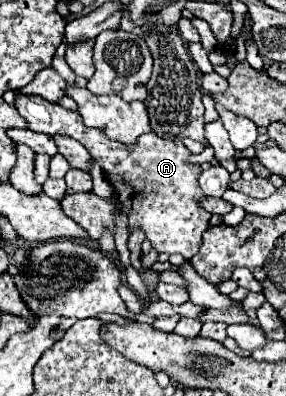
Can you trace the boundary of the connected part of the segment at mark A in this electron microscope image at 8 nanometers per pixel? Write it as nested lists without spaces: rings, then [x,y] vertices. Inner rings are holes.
[[[16,96],[16,110],[28,120],[28,128],[34,132],[44,134],[64,134],[70,136],[90,152],[90,156],[102,166],[104,178],[114,188],[110,198],[100,198],[94,192],[82,194],[68,194],[64,196],[62,210],[74,222],[78,222],[94,240],[100,240],[104,230],[116,232],[116,218],[118,214],[126,214],[128,218],[128,232],[142,230],[146,240],[150,240],[156,252],[166,254],[182,254],[190,260],[200,244],[202,234],[208,230],[210,212],[202,210],[198,200],[204,200],[204,192],[200,190],[198,176],[202,172],[200,164],[188,162],[190,152],[180,140],[166,140],[154,132],[142,134],[136,144],[124,146],[116,140],[110,140],[98,128],[86,128],[82,118],[74,110],[66,110],[60,104],[52,104],[40,96]]]

